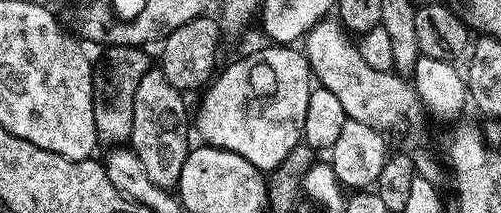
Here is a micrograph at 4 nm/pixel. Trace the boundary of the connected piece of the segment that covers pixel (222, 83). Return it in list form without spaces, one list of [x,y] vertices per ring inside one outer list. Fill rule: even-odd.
[[[289,45],[266,46],[237,60],[223,73],[221,71],[206,88],[207,96],[199,107],[199,135],[206,146],[237,153],[257,170],[270,173],[275,168],[278,170],[285,157],[302,142],[305,114],[313,90],[313,76],[302,50]]]

